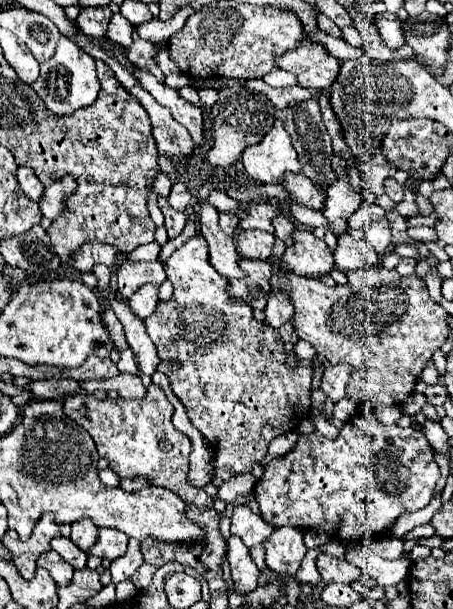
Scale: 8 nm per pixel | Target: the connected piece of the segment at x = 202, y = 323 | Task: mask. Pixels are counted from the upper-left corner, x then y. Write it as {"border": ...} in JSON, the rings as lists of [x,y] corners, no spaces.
{"border":[[[195,234],[165,260],[163,266],[167,280],[173,284],[173,296],[169,300],[157,302],[155,312],[145,318],[145,326],[161,358],[157,370],[169,376],[173,394],[185,406],[193,426],[213,448],[215,476],[225,482],[233,474],[249,472],[255,462],[261,462],[265,458],[267,446],[273,438],[299,426],[303,412],[311,408],[313,368],[297,366],[291,370],[285,366],[285,342],[281,340],[279,332],[257,322],[247,302],[231,298],[227,290],[227,278],[223,278],[209,264],[207,254],[207,240],[201,234]]]}

